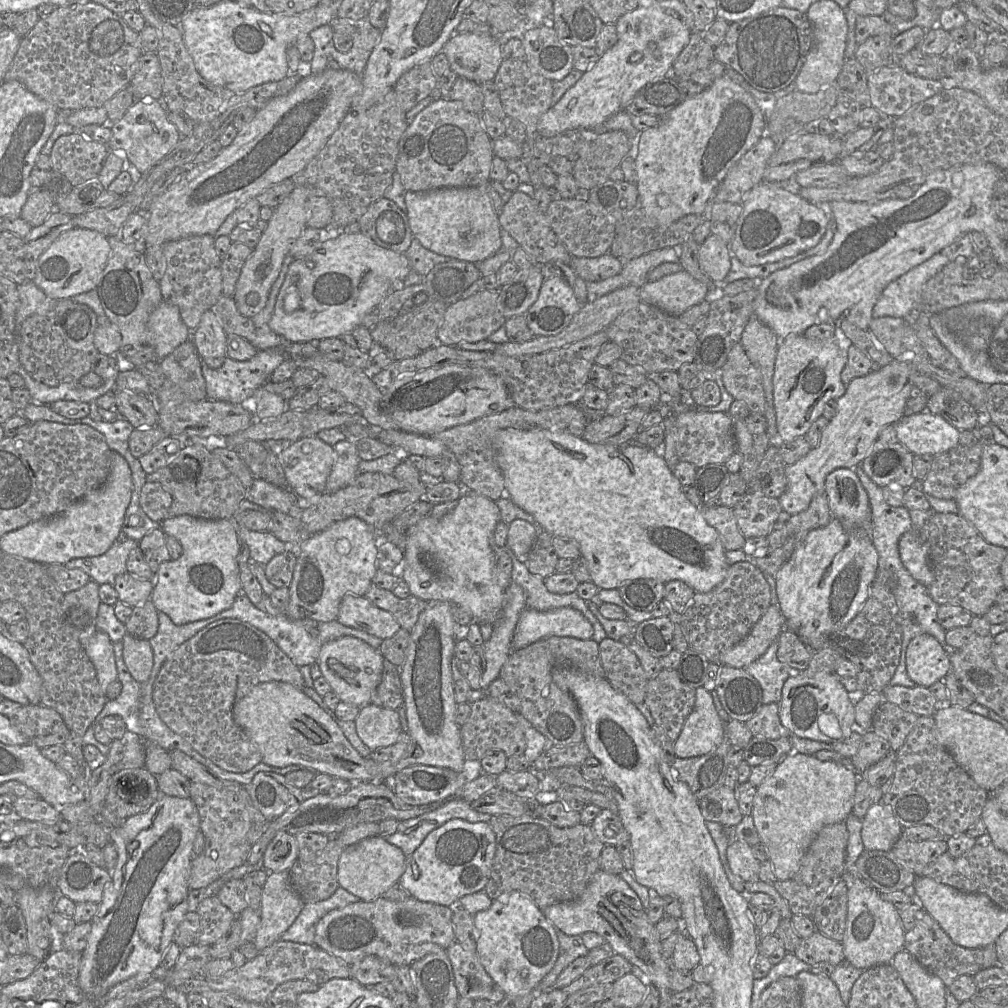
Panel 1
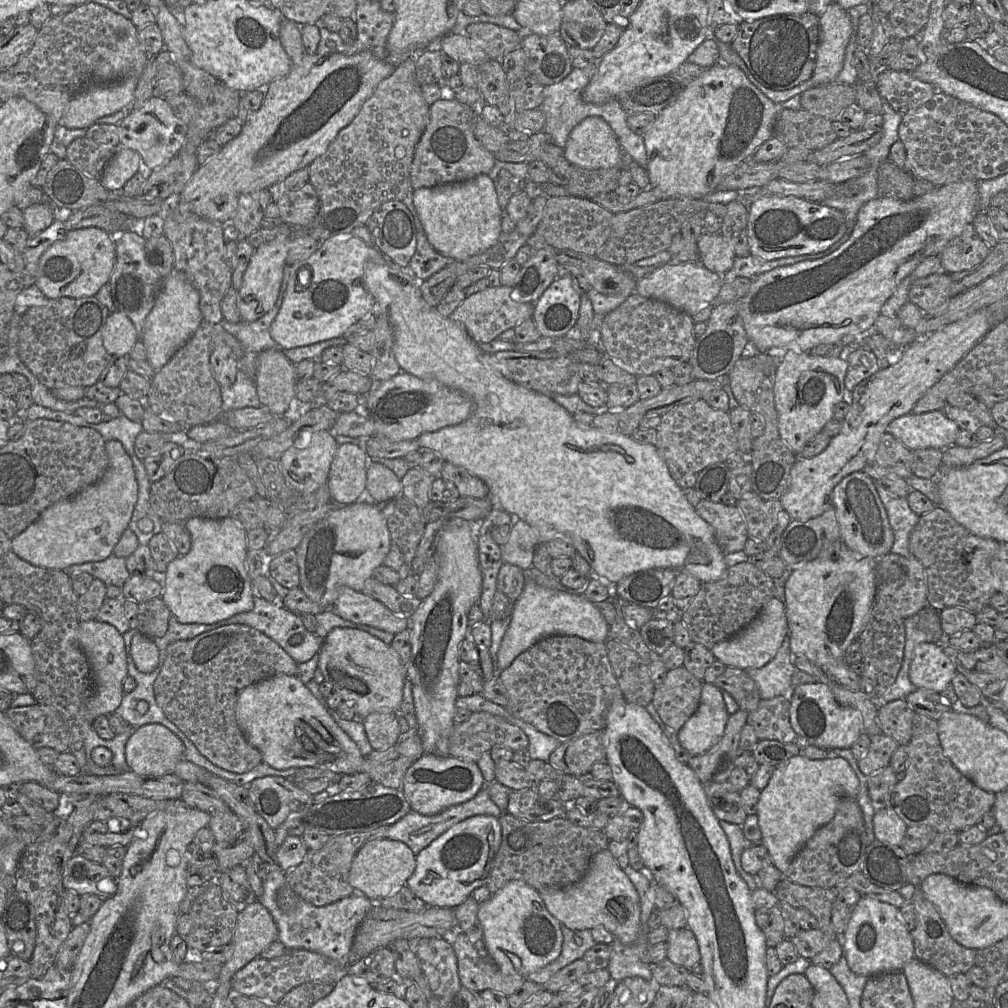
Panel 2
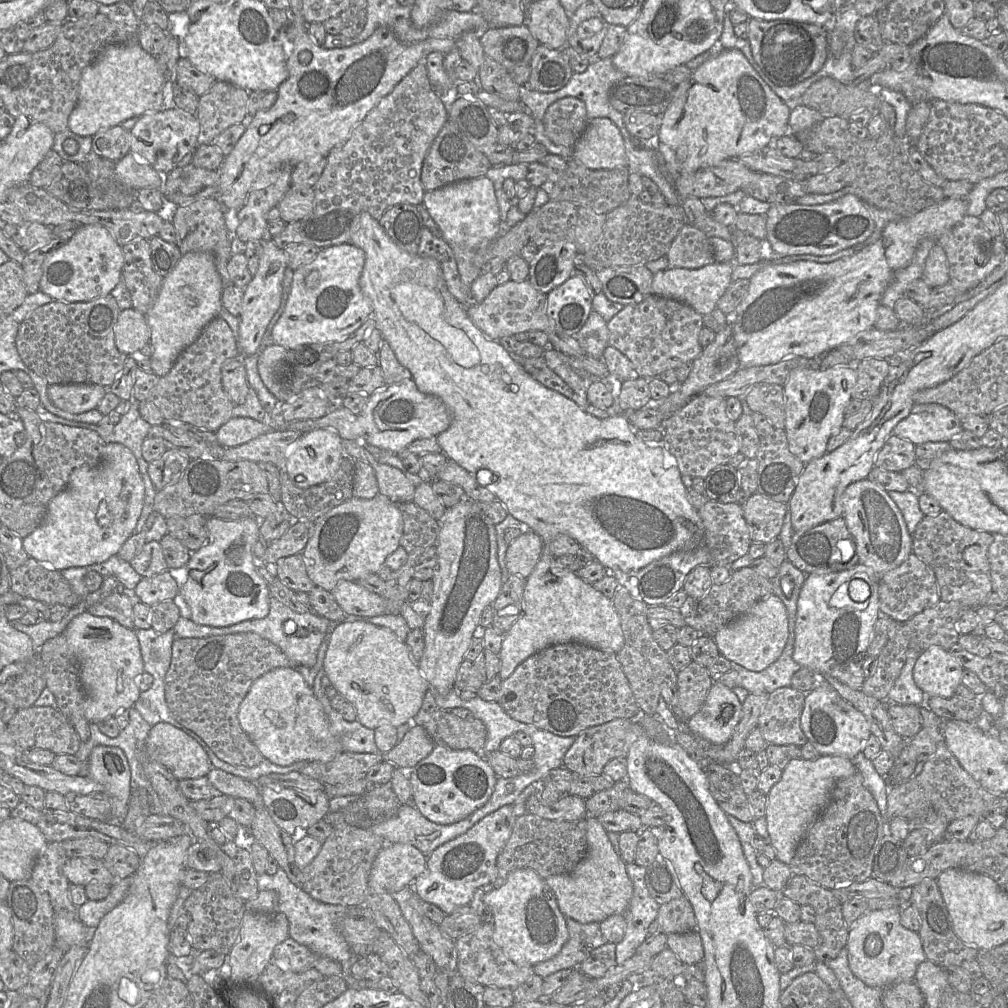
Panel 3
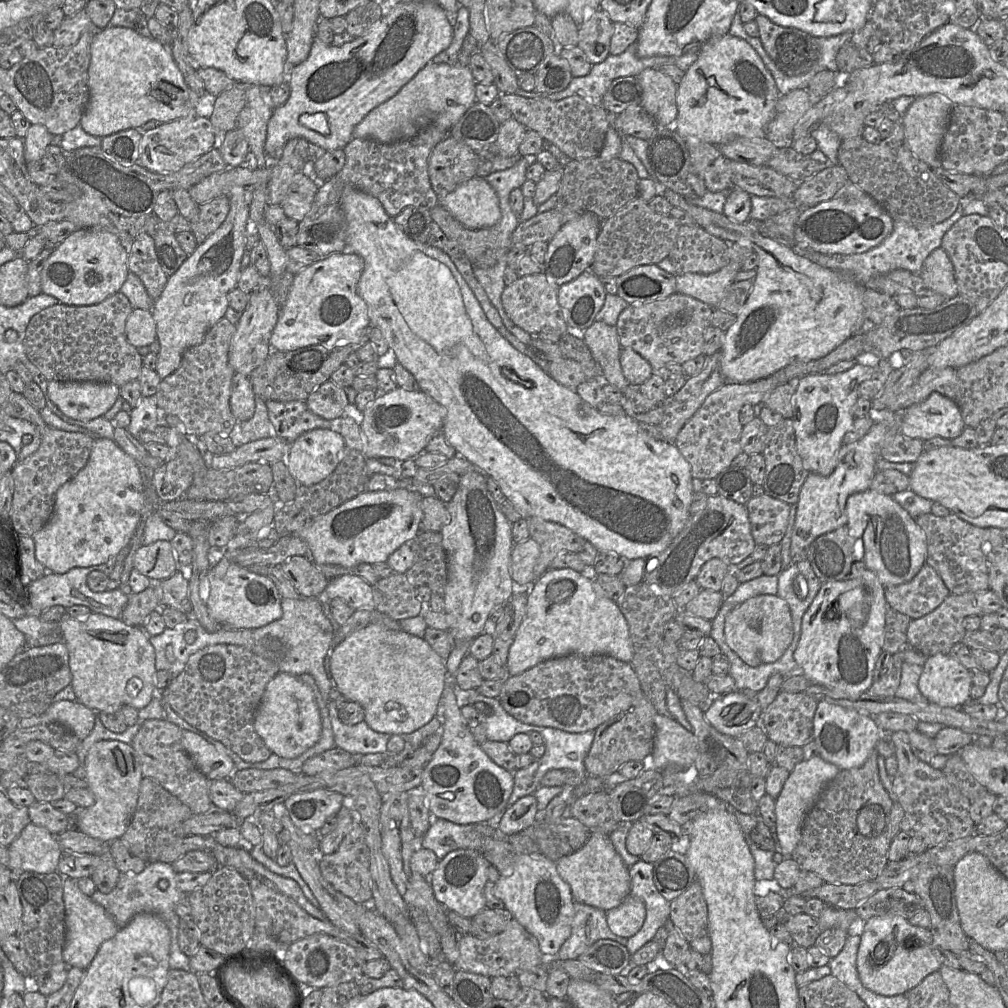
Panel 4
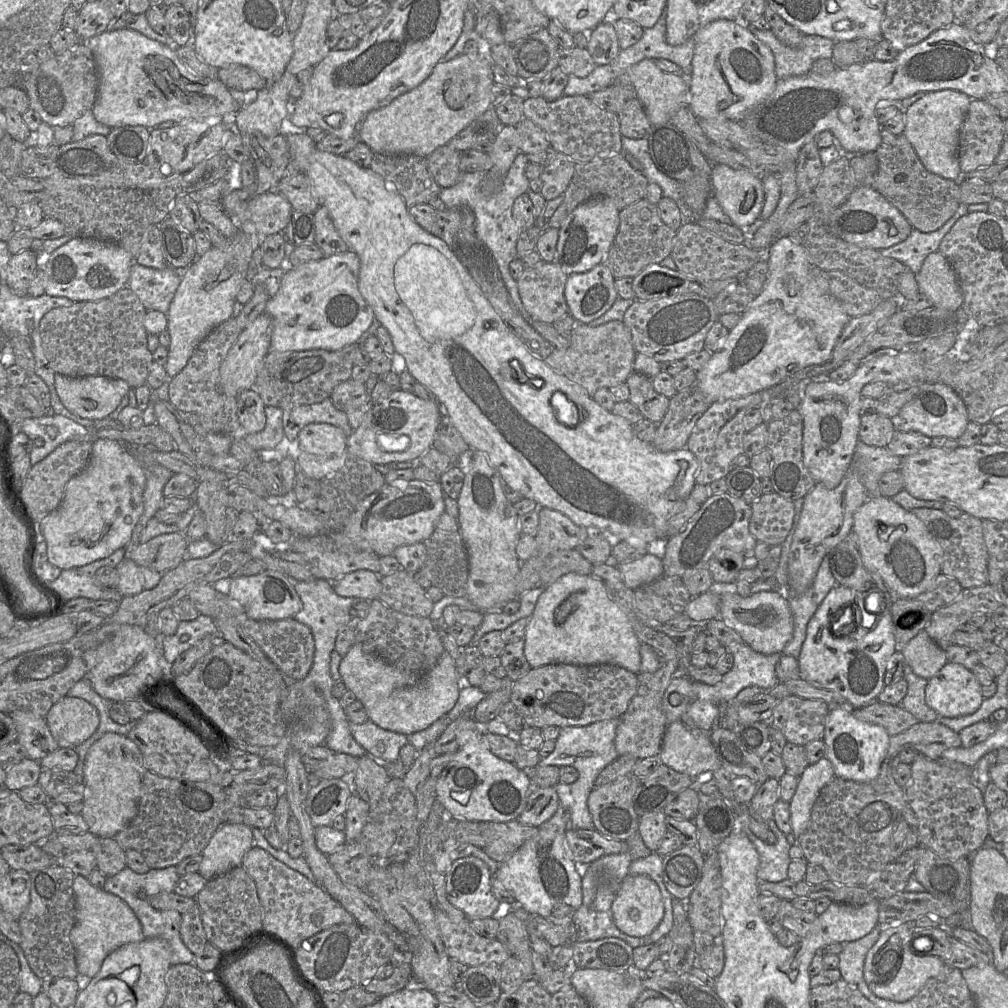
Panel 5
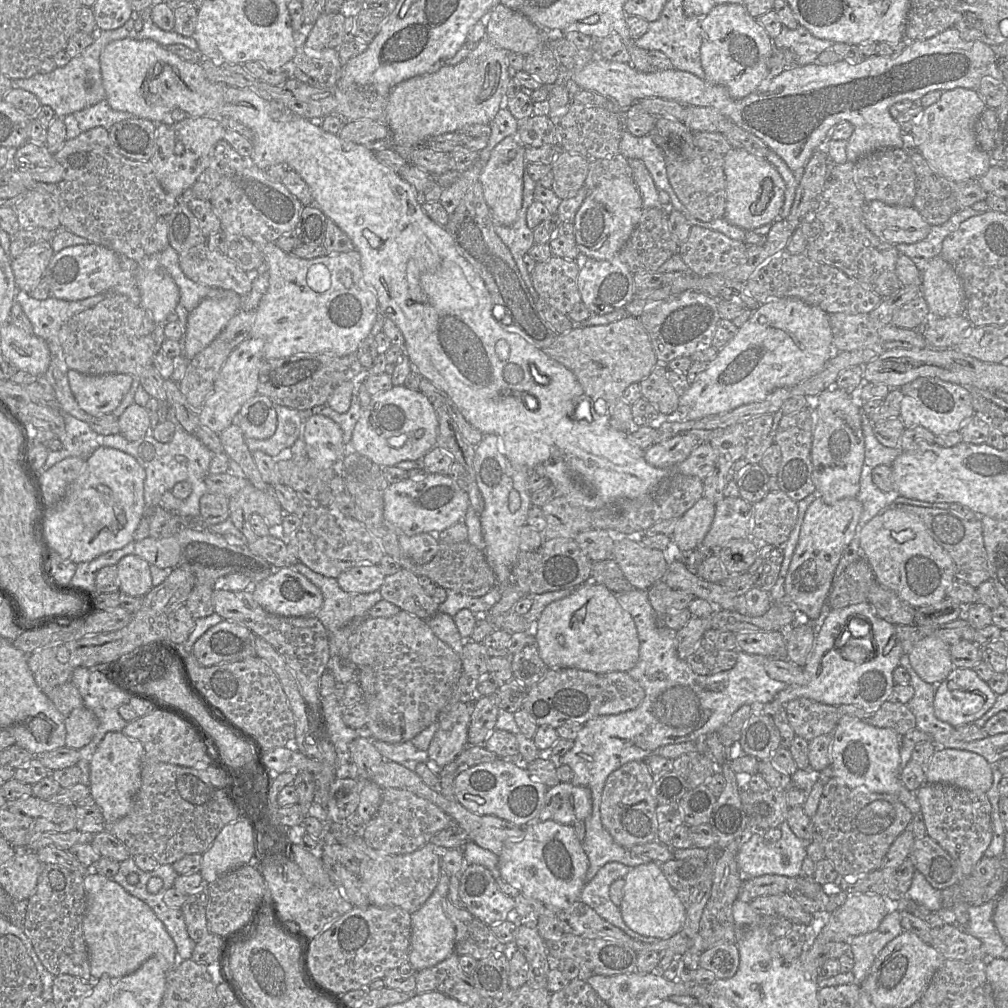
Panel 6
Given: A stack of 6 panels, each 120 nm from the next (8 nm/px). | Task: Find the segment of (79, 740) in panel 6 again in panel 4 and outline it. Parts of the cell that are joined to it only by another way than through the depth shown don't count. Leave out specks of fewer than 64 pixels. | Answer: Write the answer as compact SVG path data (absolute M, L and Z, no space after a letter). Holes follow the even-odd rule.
M77 700L54 701L44 714L51 721L65 726L80 740L91 733L96 719L96 713Z

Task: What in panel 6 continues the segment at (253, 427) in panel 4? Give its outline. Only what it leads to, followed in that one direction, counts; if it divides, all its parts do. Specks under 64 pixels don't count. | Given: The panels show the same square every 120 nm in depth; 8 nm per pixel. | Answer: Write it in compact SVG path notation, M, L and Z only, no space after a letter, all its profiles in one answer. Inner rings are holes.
M275 405L277 428L267 439L246 438L245 444L250 452L260 450L275 457L282 450L291 448L298 438L303 438L303 411L282 405Z

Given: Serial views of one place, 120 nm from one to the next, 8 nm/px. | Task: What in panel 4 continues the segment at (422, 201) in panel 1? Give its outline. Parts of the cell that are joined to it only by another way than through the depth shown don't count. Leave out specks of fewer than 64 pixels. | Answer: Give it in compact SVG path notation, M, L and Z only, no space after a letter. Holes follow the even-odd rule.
M478 176L439 197L438 204L468 229L490 228L501 219L495 190L484 178Z

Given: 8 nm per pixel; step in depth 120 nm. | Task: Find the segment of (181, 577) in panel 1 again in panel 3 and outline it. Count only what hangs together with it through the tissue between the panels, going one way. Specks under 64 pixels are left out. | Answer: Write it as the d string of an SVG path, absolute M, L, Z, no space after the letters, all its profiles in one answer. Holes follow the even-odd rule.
M206 518L207 544L191 553L188 578L179 594L188 605L190 619L199 625L225 627L246 620L261 619L269 613L269 585L258 574L252 548L260 538L260 520Z

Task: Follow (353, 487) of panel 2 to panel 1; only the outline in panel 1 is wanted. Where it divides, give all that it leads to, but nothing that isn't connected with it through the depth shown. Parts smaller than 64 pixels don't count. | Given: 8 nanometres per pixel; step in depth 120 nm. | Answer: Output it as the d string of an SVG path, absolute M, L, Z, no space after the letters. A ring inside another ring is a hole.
M345 439L333 446L335 462L326 482L326 493L334 493L349 485L360 473L359 459L353 439Z

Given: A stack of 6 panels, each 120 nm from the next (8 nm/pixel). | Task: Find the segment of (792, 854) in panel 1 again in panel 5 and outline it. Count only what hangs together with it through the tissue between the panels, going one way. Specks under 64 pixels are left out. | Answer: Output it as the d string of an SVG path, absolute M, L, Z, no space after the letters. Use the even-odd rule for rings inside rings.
M826 757L809 764L800 775L795 794L789 802L791 826L795 838L798 838L807 827L820 791L834 777L834 767Z

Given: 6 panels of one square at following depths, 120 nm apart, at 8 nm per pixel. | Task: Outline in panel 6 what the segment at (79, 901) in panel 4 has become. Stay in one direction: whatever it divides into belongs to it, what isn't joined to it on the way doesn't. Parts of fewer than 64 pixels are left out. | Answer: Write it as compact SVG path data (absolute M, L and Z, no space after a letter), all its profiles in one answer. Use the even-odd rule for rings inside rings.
M92 870L84 875L87 909L83 934L90 959L91 976L122 977L136 971L146 960L156 957L165 971L179 963L176 945L163 922L142 900L129 894L113 879Z

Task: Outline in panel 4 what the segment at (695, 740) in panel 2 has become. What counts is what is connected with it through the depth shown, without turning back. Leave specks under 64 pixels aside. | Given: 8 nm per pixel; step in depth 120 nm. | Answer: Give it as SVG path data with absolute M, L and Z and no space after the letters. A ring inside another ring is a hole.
M732 691L717 696L704 712L704 717L717 731L738 737L747 729L760 724L762 712L755 698Z

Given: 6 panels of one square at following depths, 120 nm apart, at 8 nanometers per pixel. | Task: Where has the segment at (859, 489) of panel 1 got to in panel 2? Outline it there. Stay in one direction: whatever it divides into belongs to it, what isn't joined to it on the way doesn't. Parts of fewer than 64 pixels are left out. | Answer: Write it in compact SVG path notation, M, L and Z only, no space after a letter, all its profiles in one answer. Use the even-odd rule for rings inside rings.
M857 471L844 477L832 491L832 505L841 539L850 550L876 559L891 552L894 533L886 509L875 488L874 480L865 472Z

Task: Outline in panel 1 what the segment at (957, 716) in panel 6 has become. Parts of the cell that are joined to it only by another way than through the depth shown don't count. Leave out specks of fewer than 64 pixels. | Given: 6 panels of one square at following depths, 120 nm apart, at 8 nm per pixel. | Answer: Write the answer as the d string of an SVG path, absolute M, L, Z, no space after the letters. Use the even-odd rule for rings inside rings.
M919 634L909 643L905 654L906 670L910 679L917 686L930 687L937 681L943 681L951 671L949 654L944 650L935 637L929 634Z

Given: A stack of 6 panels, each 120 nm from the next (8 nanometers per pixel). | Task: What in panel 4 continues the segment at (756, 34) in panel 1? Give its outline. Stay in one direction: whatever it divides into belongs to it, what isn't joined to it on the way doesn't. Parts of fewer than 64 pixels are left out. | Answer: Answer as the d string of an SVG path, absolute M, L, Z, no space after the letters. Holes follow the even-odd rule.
M755 17L762 46L776 67L788 76L806 73L819 57L816 37L793 27L783 27L768 17Z

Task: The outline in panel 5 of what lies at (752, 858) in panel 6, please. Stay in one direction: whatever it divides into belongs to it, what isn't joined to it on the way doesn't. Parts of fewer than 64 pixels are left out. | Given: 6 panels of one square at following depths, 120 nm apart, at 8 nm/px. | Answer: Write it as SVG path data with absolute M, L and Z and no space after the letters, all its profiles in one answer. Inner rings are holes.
M767 820L766 825L776 836L774 844L768 844L759 839L749 829L749 826L742 826L748 839L753 843L759 855L759 867L757 878L760 882L781 882L787 879L788 867L792 859L789 850L792 846L786 835L778 828L776 822Z

